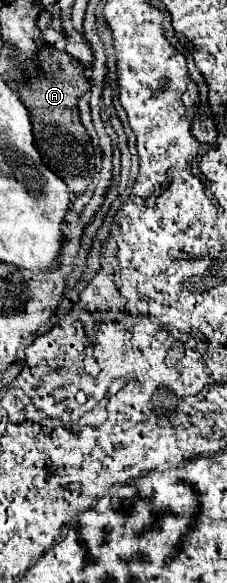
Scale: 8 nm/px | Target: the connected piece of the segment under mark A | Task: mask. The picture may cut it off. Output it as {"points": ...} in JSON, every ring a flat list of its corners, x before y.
{"points":[[41,45,37,51,37,61,39,73,31,77,31,87,23,87,19,99,31,115,35,147,41,159,57,177,67,183,75,195,81,195,91,183,93,145,79,121,77,99,83,97,91,85,85,77,85,69,81,69,79,61,73,59,67,51,59,51,53,45]]}

